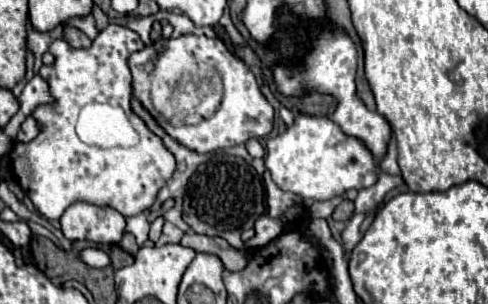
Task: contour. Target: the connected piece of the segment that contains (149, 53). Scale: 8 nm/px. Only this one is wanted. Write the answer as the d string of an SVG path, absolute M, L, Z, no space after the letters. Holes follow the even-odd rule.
M182 35L175 39L160 39L150 47L144 47L144 51L134 53L130 59L130 69L132 69L132 77L134 77L134 95L140 99L143 107L158 121L158 124L174 137L180 143L184 143L186 147L192 147L194 151L200 153L208 153L214 149L226 149L226 147L234 147L240 143L246 143L252 137L264 137L272 131L272 119L274 119L274 109L272 105L266 101L266 97L260 91L260 85L254 77L254 73L250 71L250 67L244 63L242 57L238 57L236 53L232 53L224 41L220 39L208 39L204 35L196 37L196 35ZM170 53L170 57L174 57L172 61L176 61L178 57L186 57L190 55L196 63L208 63L210 67L214 67L218 71L218 75L222 77L222 85L224 85L224 95L220 101L218 111L208 117L202 119L196 125L182 125L176 127L172 125L156 107L152 101L152 83L156 79L156 63L158 59Z

